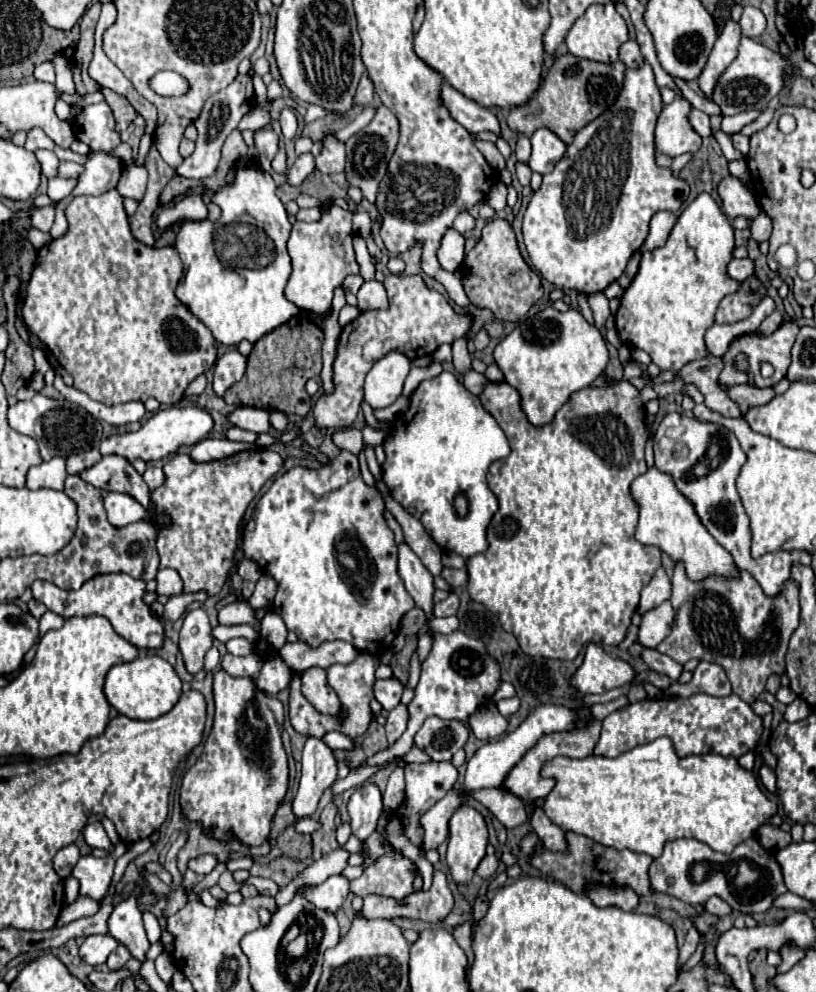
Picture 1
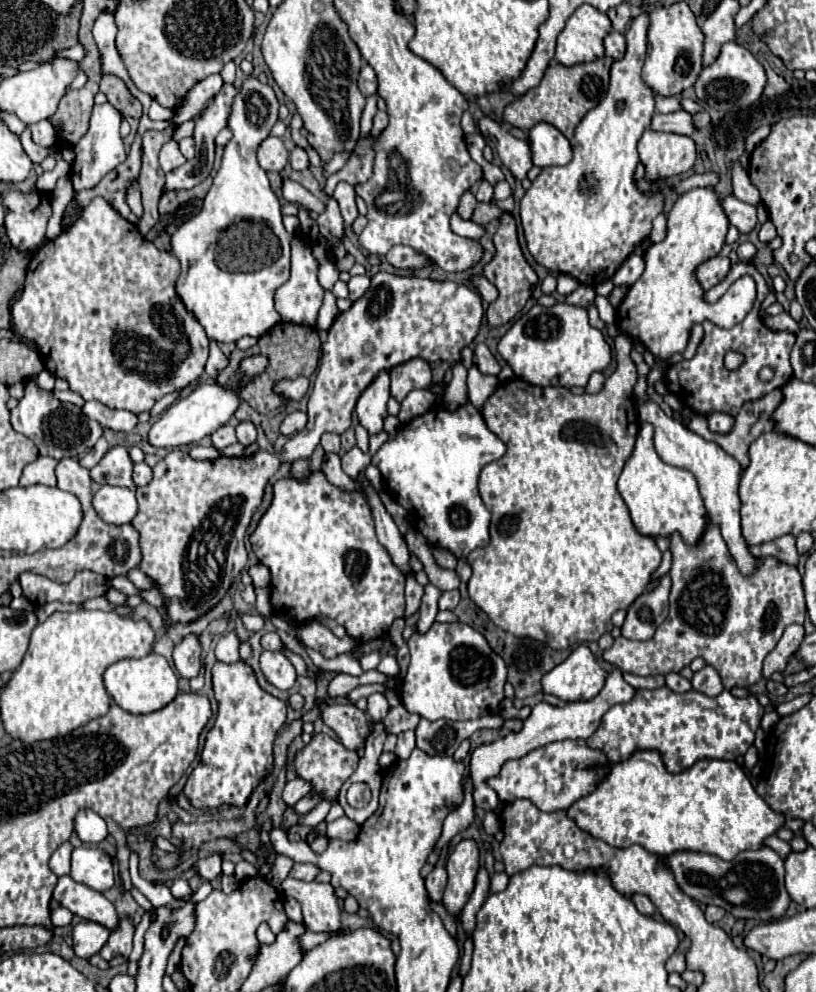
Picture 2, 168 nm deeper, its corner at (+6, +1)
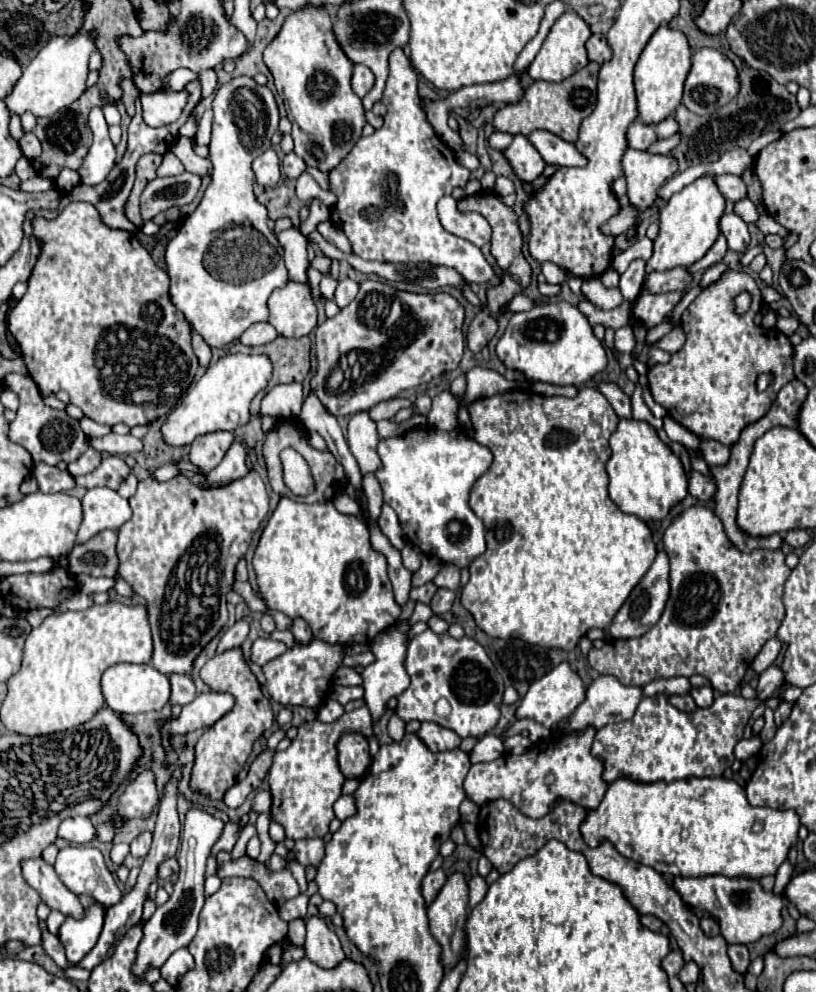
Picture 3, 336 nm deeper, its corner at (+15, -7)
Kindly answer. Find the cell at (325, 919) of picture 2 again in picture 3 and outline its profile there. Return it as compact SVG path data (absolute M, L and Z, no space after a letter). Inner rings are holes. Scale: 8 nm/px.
M307 916L305 926L307 926L307 936L305 936L307 958L323 968L337 966L345 958L337 934L325 924L321 916Z

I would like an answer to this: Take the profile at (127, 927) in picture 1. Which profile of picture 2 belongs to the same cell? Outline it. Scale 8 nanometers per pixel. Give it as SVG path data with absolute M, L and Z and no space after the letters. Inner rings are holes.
M68 874L58 878L54 900L58 900L60 906L68 908L72 914L78 914L90 922L98 922L110 930L114 924L118 924L118 914L112 902L108 902L100 892L88 888L86 884L74 882Z

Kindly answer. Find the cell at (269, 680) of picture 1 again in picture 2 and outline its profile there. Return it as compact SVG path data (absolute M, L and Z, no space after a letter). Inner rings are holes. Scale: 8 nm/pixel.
M262 652L260 666L266 680L280 690L290 690L298 678L292 662L282 652Z

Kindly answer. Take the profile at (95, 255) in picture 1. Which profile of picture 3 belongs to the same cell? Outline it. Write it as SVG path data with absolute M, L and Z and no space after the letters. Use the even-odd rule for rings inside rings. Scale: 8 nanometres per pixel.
M71 202L57 220L37 218L33 226L43 248L25 296L9 312L7 328L17 340L39 392L55 394L57 390L65 390L71 404L107 426L137 426L169 414L195 378L197 356L191 346L191 326L171 304L167 272L153 262L151 254L131 232L101 224L101 216L93 204Z

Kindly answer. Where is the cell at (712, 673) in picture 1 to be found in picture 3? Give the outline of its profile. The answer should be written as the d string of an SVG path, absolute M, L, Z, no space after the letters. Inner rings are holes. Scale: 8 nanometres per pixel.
M699 686L699 688L691 688L691 692L689 692L691 696L693 696L693 700L695 700L695 704L699 706L699 708L707 708L707 706L711 706L713 704L713 690L709 688L709 686Z

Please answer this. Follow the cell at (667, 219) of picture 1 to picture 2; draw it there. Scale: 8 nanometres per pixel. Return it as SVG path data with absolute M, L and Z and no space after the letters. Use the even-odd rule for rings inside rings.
M658 214L654 224L652 224L652 234L650 234L650 240L652 242L662 242L666 238L666 216L664 214Z

